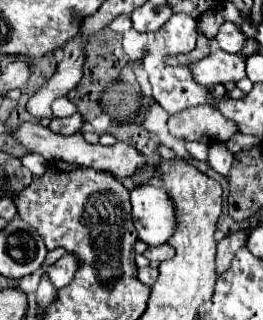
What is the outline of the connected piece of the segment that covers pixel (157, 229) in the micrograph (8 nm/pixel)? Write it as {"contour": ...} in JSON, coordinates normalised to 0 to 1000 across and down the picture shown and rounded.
{"contour":[[[525,578],[494,597],[502,691],[555,766],[616,766],[662,722],[662,641],[631,597],[593,578]]]}

